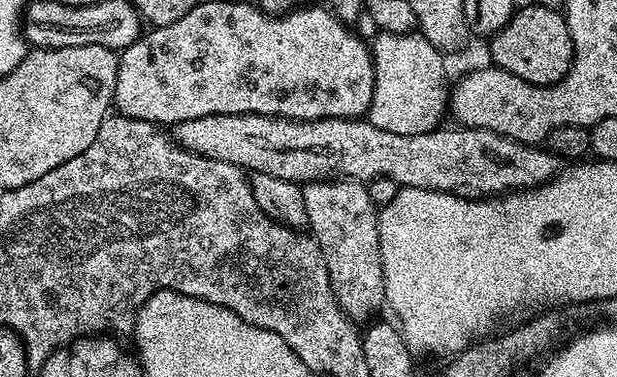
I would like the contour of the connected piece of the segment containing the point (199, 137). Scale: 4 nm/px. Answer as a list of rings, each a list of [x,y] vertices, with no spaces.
[[[209,115],[173,124],[172,137],[181,147],[197,155],[216,161],[228,161],[250,173],[271,174],[301,185],[331,177],[359,181],[391,179],[398,183],[399,188],[420,187],[433,191],[450,191],[454,195],[463,195],[464,198],[478,199],[478,193],[470,193],[470,175],[466,177],[462,173],[462,143],[470,141],[466,141],[466,137],[458,137],[458,125],[444,127],[404,136],[378,129],[365,118],[308,120],[282,119],[278,115]]]

